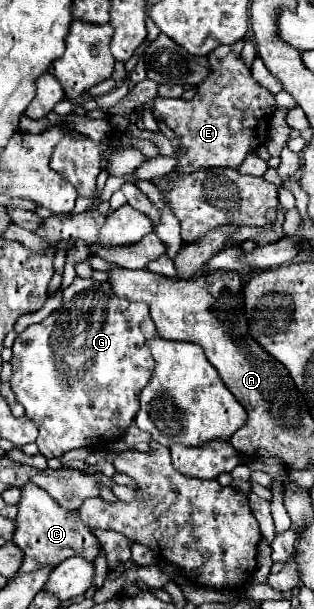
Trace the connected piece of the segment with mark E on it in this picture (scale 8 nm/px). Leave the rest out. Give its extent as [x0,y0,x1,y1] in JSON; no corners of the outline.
[152,40,276,172]

